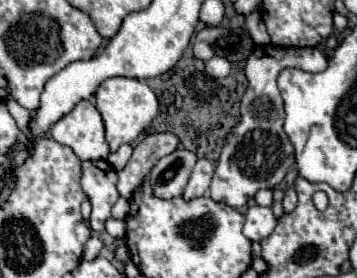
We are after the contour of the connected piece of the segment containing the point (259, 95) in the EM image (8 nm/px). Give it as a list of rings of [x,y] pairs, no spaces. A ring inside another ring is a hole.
[[[262,46],[262,48],[254,48],[246,60],[246,78],[248,78],[248,88],[242,96],[240,102],[240,122],[228,132],[224,146],[222,146],[222,154],[216,162],[216,172],[210,184],[210,198],[212,200],[220,200],[226,202],[228,206],[240,208],[244,206],[250,198],[254,198],[254,194],[262,188],[274,188],[278,186],[288,170],[294,164],[294,146],[290,142],[290,138],[284,132],[284,108],[282,108],[282,98],[280,98],[280,90],[276,86],[276,78],[278,74],[288,68],[300,68],[300,70],[308,70],[308,72],[320,72],[326,70],[328,66],[328,58],[326,54],[312,46],[312,48],[282,48],[282,46]]]

